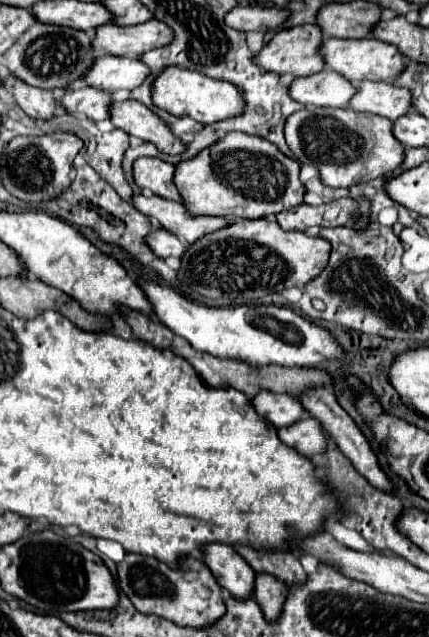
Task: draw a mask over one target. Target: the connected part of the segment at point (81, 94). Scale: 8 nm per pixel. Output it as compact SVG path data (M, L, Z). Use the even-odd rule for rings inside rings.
M80 88L80 90L66 90L64 98L60 100L62 108L70 114L80 112L86 114L86 118L98 122L110 118L110 106L112 96L108 92L102 92L98 88Z

